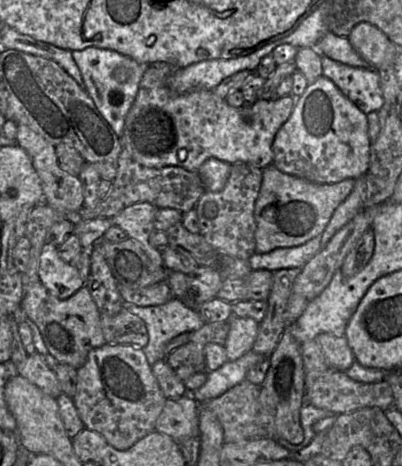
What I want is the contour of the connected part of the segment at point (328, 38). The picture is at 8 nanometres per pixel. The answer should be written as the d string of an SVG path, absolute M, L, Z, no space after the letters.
M332 32L326 33L321 38L316 50L322 56L327 56L350 66L370 67L369 63L356 52L347 37L340 37Z

